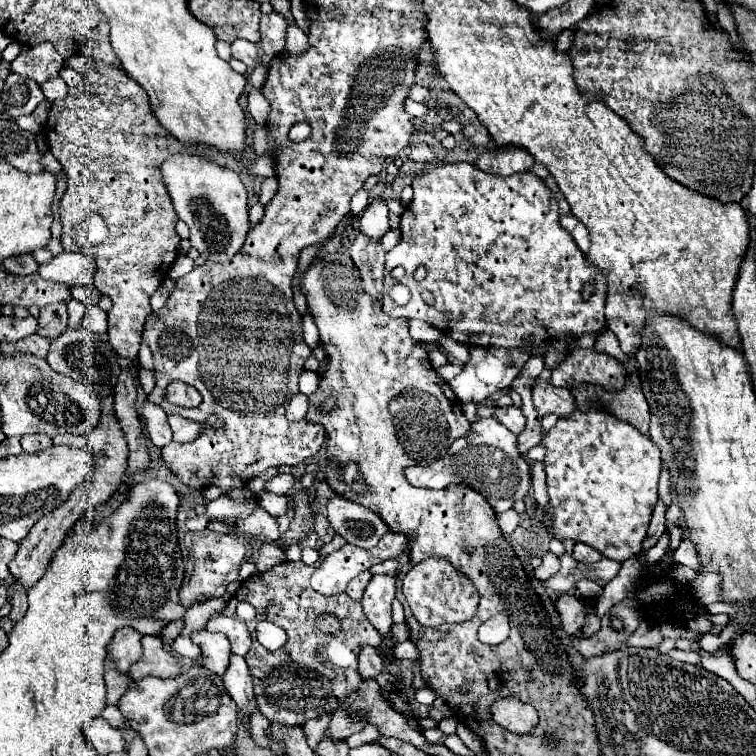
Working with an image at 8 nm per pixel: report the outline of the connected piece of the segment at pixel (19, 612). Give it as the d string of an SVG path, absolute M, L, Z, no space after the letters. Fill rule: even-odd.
M16 581L14 583L14 597L12 597L12 611L8 615L10 621L16 623L24 617L24 613L26 613L26 595L28 595L28 591Z

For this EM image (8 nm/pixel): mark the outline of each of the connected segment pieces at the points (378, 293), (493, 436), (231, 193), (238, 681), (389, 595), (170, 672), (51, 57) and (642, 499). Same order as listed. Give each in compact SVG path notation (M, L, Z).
M358 233L350 247L350 257L354 259L356 267L360 269L364 289L376 297L382 299L382 275L384 275L384 263L386 263L386 251L380 243L380 239L368 239L368 235Z
M492 417L478 419L472 425L468 437L460 437L452 443L444 459L420 469L408 467L406 479L416 487L426 487L426 489L442 489L448 483L468 485L476 489L480 495L484 495L488 503L492 503L492 509L496 513L502 513L510 509L514 501L524 499L532 487L530 465L526 457L522 457L518 451L516 435L512 435L502 423L498 423Z
M172 155L162 163L162 177L178 217L190 227L192 247L206 259L224 263L240 251L250 229L246 189L240 175L198 155Z
M238 655L230 657L230 665L228 665L222 681L224 681L228 695L232 695L232 701L236 703L240 719L252 717L258 711L258 705L254 701L252 677L250 677L250 671L248 671L244 657L238 657Z
M374 575L364 591L362 605L368 621L374 625L374 629L388 637L392 631L392 615L390 605L394 601L396 591L396 577L392 575Z
M158 635L142 637L142 649L144 649L142 659L136 661L128 673L132 679L140 679L144 675L156 675L156 677L180 675L182 671L180 661L162 647L162 639Z
M40 43L26 47L12 63L12 73L24 75L34 79L36 83L44 83L58 75L58 71L64 67L64 59L54 49L52 43Z
M596 405L584 415L578 409L568 419L558 419L556 427L542 439L546 445L546 475L548 475L548 493L552 515L552 529L548 535L552 539L574 539L586 543L600 551L604 557L614 561L626 561L642 549L642 539L646 537L648 523L652 519L654 505L658 501L658 481L662 473L660 449L650 441L648 435L642 435L636 427L622 423L606 411L598 411Z

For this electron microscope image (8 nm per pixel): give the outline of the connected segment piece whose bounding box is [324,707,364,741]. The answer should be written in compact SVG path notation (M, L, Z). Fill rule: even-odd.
M340 707L332 717L330 717L330 723L328 723L328 729L324 731L324 737L330 737L330 739L348 739L350 735L358 733L364 729L364 721L362 719L352 719L350 713Z

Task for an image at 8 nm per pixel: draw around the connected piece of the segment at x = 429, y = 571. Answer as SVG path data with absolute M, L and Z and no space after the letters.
M428 557L414 565L406 577L404 577L404 597L418 619L418 623L426 627L438 627L442 623L464 623L474 617L476 607L478 607L478 595L476 587L472 587L470 579L464 579L460 571L450 567L446 559L436 559Z

